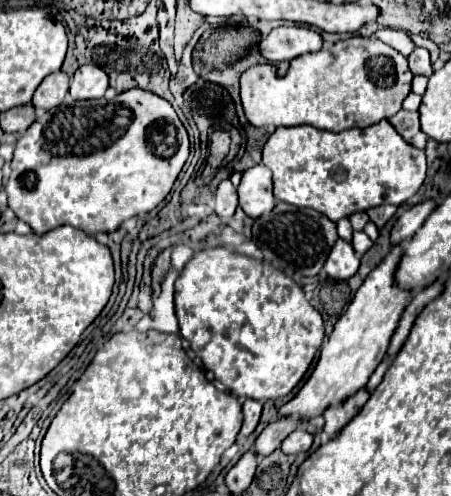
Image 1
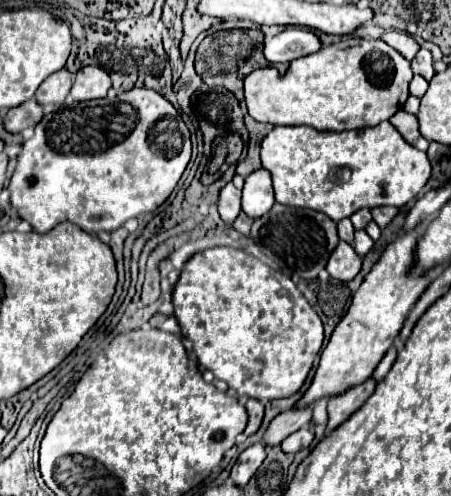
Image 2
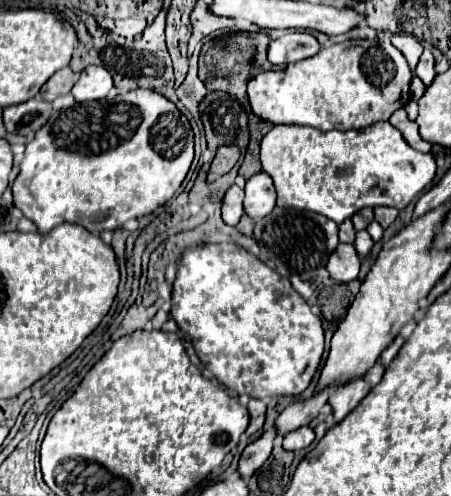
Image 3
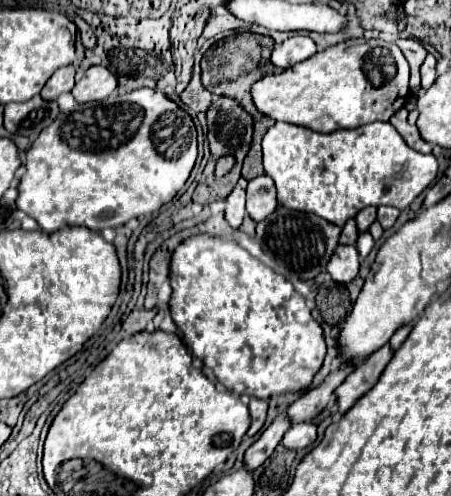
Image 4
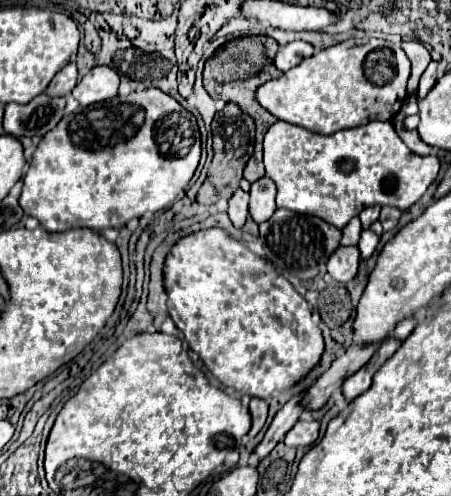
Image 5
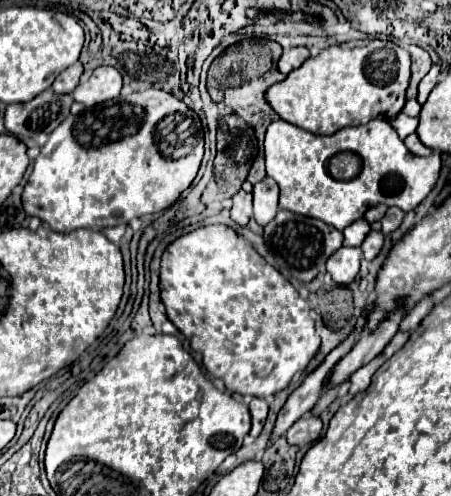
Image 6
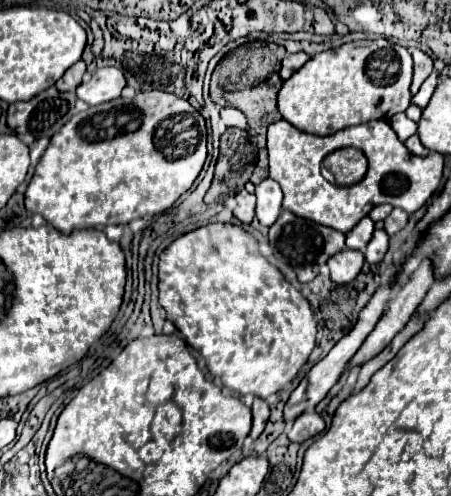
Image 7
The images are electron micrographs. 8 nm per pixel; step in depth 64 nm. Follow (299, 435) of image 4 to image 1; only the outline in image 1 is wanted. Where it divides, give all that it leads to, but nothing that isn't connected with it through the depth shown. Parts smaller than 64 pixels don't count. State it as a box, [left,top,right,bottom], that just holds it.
[282,428,312,454]

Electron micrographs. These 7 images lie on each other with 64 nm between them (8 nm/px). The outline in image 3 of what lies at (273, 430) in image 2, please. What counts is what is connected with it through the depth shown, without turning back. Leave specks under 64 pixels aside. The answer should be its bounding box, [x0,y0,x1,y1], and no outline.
[274,388,328,438]

